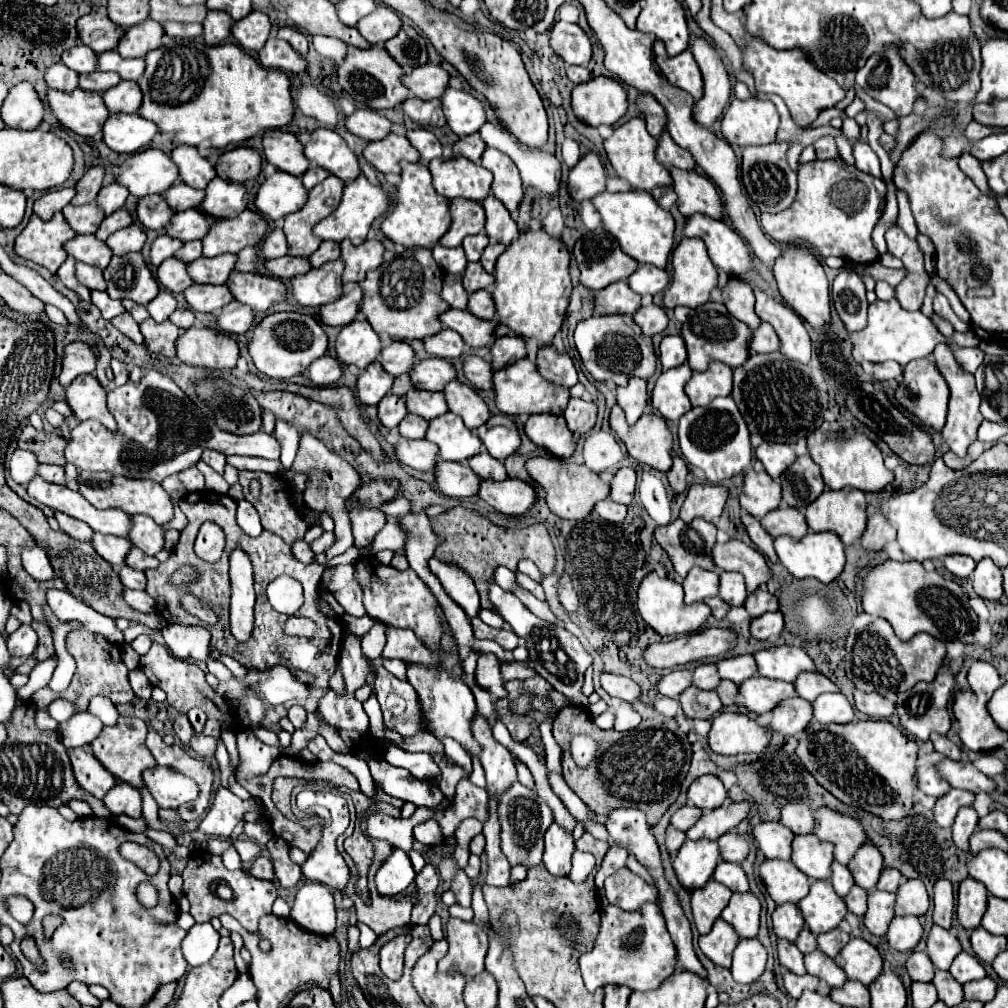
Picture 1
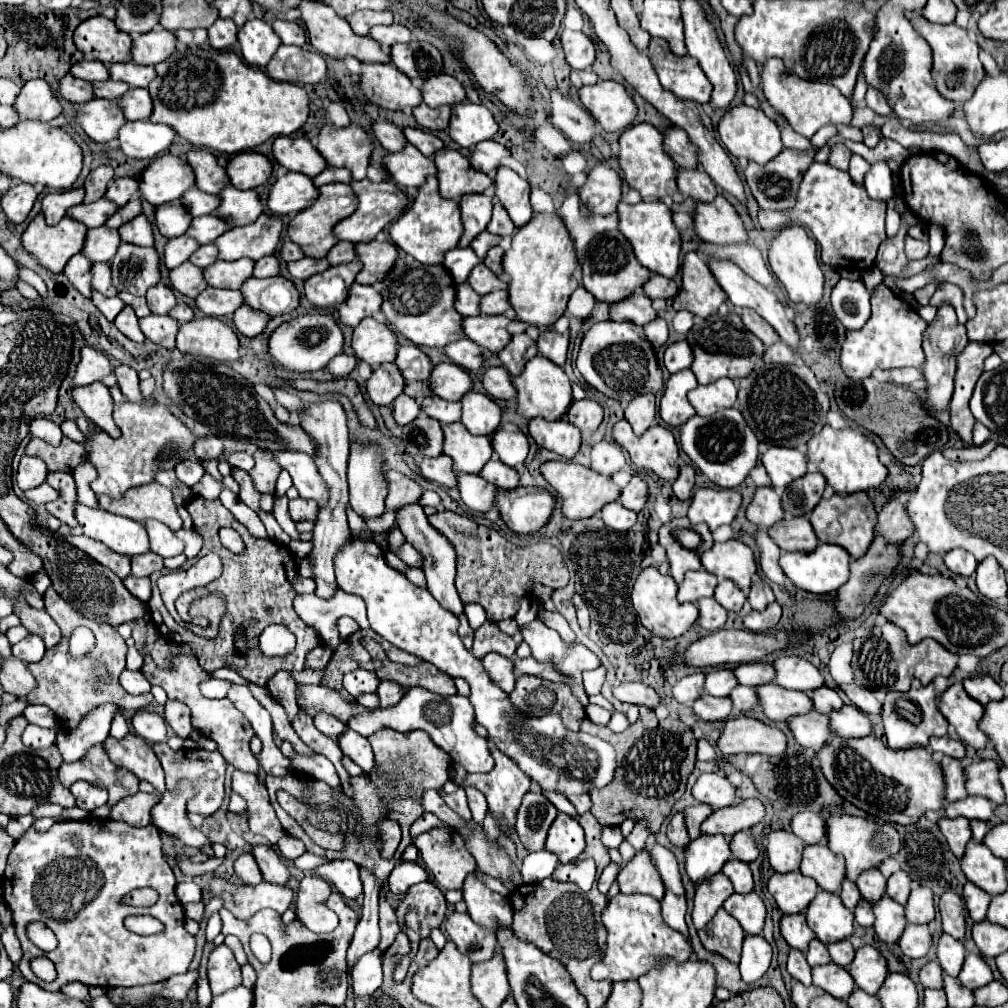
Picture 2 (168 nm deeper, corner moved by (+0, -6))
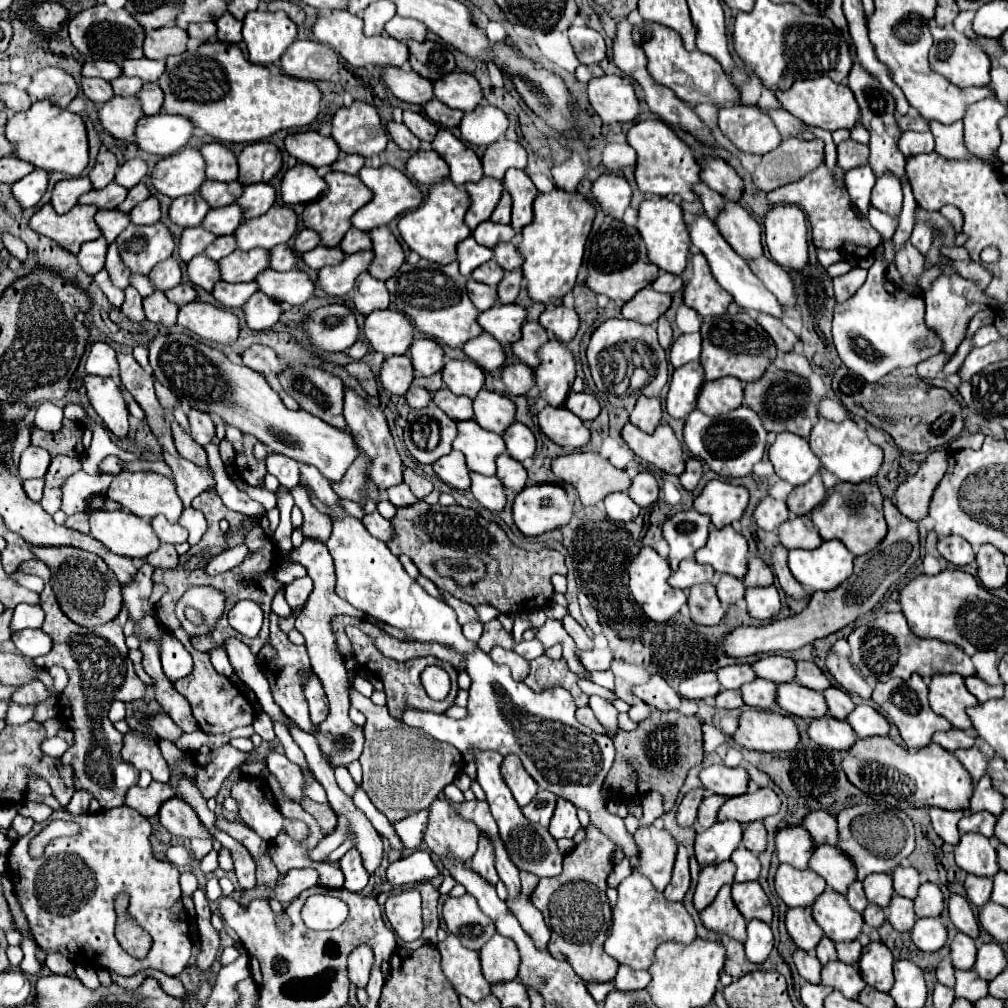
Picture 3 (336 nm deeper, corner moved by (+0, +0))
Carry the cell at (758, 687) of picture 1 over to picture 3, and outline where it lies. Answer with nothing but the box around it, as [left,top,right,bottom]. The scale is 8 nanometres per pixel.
[776,682,828,718]

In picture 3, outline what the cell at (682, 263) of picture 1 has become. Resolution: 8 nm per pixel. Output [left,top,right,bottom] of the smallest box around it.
[684,254,732,316]

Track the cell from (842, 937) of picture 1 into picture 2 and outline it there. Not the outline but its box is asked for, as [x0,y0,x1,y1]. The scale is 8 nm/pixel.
[828,940,856,968]

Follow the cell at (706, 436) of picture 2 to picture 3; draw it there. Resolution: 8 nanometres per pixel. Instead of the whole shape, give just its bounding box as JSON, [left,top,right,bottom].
[684,406,766,478]

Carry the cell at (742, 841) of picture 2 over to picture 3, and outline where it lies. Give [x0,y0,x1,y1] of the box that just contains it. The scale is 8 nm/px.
[742,822,766,854]

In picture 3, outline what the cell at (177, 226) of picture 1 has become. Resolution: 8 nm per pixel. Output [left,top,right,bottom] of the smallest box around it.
[202,204,242,236]

